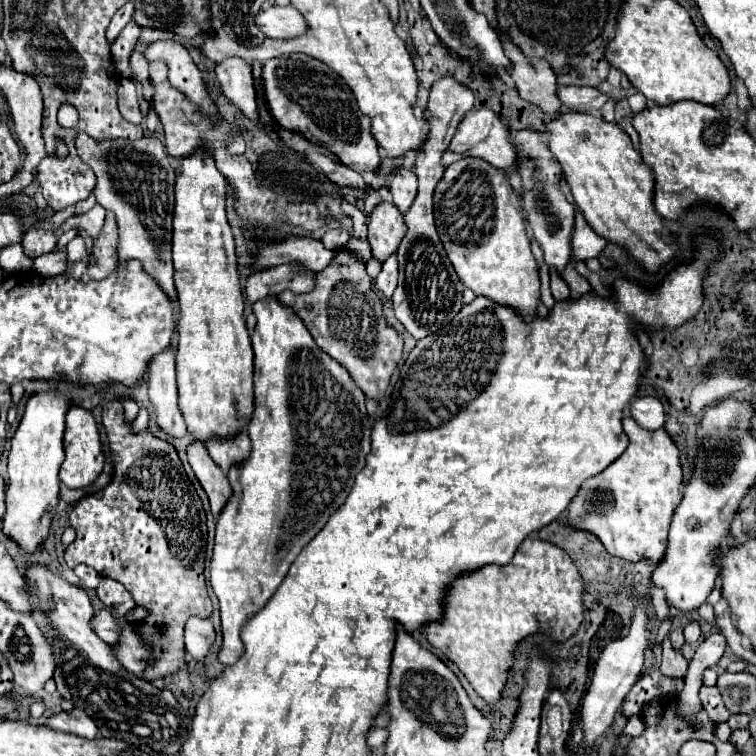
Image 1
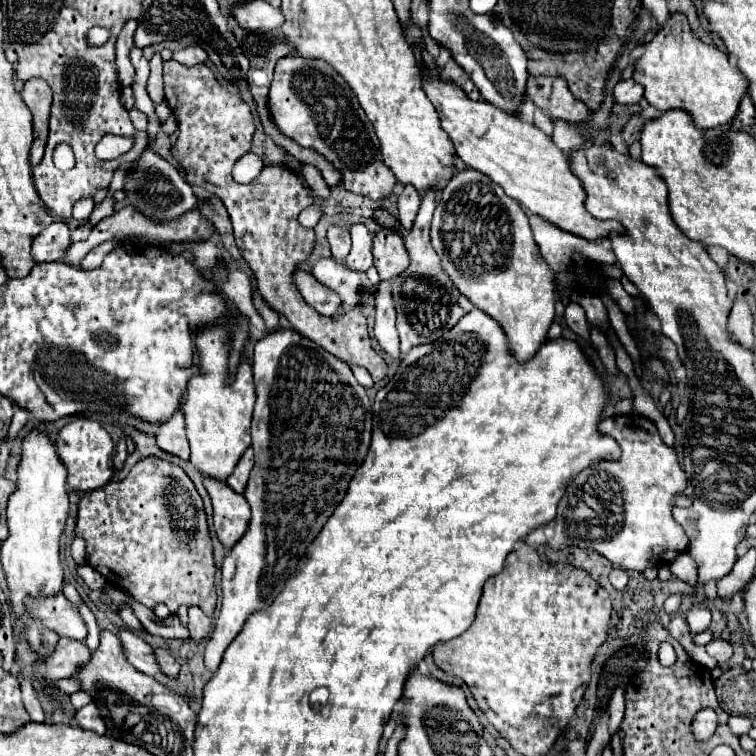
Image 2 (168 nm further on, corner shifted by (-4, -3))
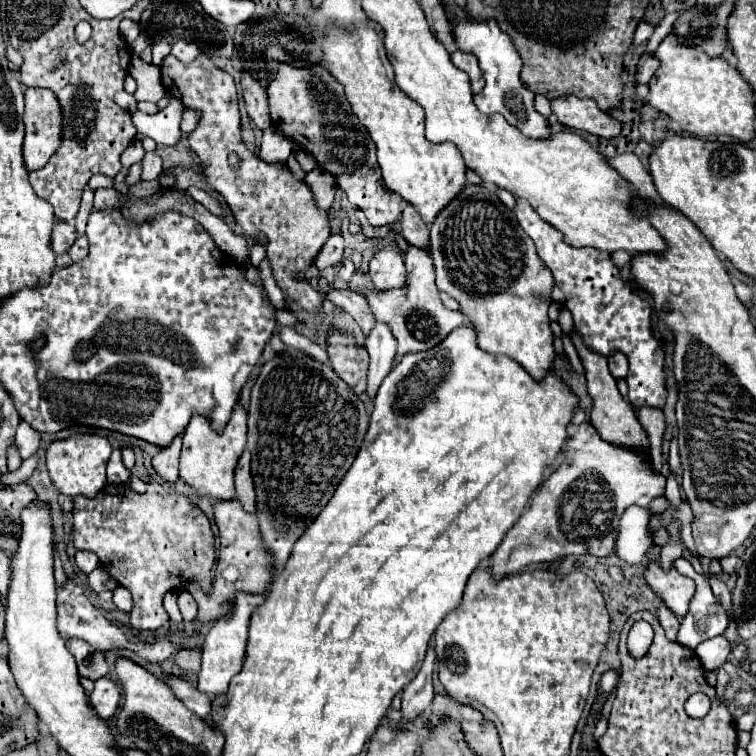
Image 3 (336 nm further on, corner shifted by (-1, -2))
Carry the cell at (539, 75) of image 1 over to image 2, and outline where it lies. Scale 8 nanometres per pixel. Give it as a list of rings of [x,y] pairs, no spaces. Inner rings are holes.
[[[528,78],[526,94],[552,118],[572,124],[588,122],[590,118],[590,110],[568,90],[564,78]]]

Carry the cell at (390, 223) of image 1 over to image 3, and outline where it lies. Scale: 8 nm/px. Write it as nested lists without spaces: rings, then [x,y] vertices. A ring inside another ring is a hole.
[[[385,245],[383,249],[379,249],[371,259],[369,273],[375,289],[385,291],[401,287],[405,283],[405,263],[401,251],[397,251],[393,245]]]

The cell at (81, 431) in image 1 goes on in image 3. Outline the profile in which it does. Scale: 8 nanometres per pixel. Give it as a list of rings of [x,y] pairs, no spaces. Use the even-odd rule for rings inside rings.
[[[77,433],[69,439],[53,441],[47,447],[47,469],[49,469],[51,481],[57,485],[57,489],[63,495],[69,495],[69,497],[75,497],[75,495],[95,497],[107,483],[105,465],[107,465],[109,457],[111,457],[111,445],[103,435]]]

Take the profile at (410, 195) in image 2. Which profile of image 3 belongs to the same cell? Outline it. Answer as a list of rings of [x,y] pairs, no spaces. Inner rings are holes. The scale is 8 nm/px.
[[[413,205],[403,207],[401,213],[401,235],[417,247],[427,247],[429,245],[429,229],[427,225],[421,221],[421,215],[417,213],[417,209]]]

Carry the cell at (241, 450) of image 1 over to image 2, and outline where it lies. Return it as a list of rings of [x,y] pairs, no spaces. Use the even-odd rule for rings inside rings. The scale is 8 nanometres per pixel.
[[[248,448],[248,450],[244,452],[244,456],[240,458],[240,462],[236,464],[236,468],[234,468],[234,472],[230,474],[230,478],[228,478],[226,484],[228,484],[234,492],[244,494],[252,466],[254,466],[254,452],[252,452],[252,448]]]

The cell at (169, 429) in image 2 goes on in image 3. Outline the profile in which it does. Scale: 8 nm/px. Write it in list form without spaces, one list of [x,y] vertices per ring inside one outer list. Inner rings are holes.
[[[177,435],[171,445],[163,447],[153,455],[153,467],[167,481],[177,481],[179,477],[179,455],[181,455],[181,435]]]

